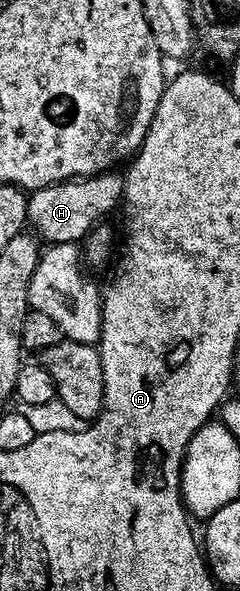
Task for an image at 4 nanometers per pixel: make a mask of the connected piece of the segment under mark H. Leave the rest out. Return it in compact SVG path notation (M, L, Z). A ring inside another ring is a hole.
M115 170L103 175L91 175L89 179L69 179L67 183L55 183L28 195L28 223L31 230L45 244L79 244L97 223L107 220L112 210L121 206L124 198L124 175Z

